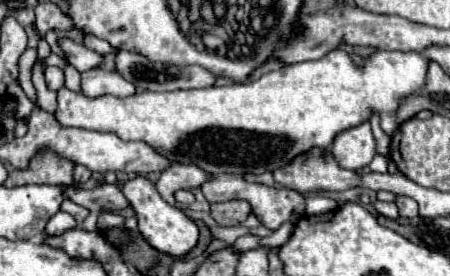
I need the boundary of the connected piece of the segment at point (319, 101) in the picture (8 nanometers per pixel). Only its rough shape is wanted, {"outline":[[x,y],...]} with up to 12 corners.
{"outline":[[338,48],[246,84],[60,88],[62,126],[262,174],[396,110],[420,52]]}

